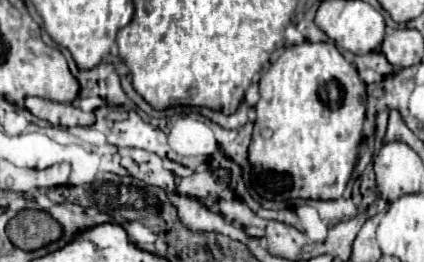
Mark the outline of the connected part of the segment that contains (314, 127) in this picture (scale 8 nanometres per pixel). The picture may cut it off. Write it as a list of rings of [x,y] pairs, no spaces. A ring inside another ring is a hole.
[[[304,41],[300,45],[292,45],[292,47],[284,49],[284,53],[260,77],[260,101],[256,103],[254,109],[256,109],[256,121],[254,121],[254,133],[252,133],[252,143],[250,143],[250,151],[248,151],[248,161],[250,161],[250,181],[252,181],[252,187],[256,189],[256,193],[262,199],[276,201],[276,203],[284,203],[290,199],[338,199],[342,195],[342,191],[352,175],[352,169],[356,165],[356,159],[358,159],[358,145],[362,141],[362,123],[364,123],[364,111],[366,111],[366,85],[360,81],[356,67],[340,55],[336,45]],[[264,127],[272,129],[270,139],[264,139],[260,135],[260,129],[264,129]]]

